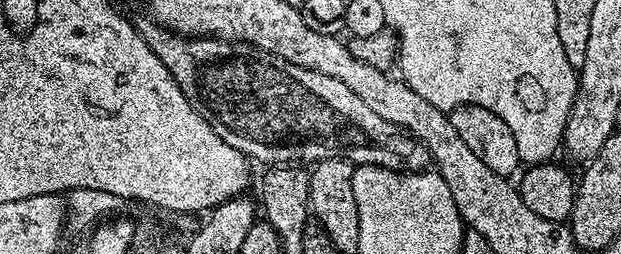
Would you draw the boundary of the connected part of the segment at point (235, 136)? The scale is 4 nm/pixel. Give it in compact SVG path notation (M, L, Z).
M145 19L143 23L140 22L139 32L151 47L151 51L159 57L163 67L167 67L167 71L173 76L175 83L183 91L183 95L193 104L193 109L199 111L201 118L213 128L215 135L219 135L219 139L223 139L223 143L231 143L231 147L235 147L238 151L244 153L246 158L252 159L254 162L256 162L255 160L262 161L265 167L289 167L294 163L312 167L319 161L339 157L343 161L353 162L354 166L378 165L384 169L394 169L396 173L419 173L430 168L431 158L429 152L427 147L423 147L423 143L419 138L412 137L406 129L400 129L398 125L387 123L387 119L379 119L379 115L375 115L375 111L371 111L371 107L367 107L367 103L363 103L363 99L359 99L359 95L355 95L351 91L351 87L339 83L339 79L335 79L331 75L319 75L319 71L311 71L298 65L292 65L287 63L287 59L279 59L267 51L257 49L254 45L242 45L239 41L220 41L217 37L182 37L175 35L171 30L163 28L162 25L156 25L151 19Z

